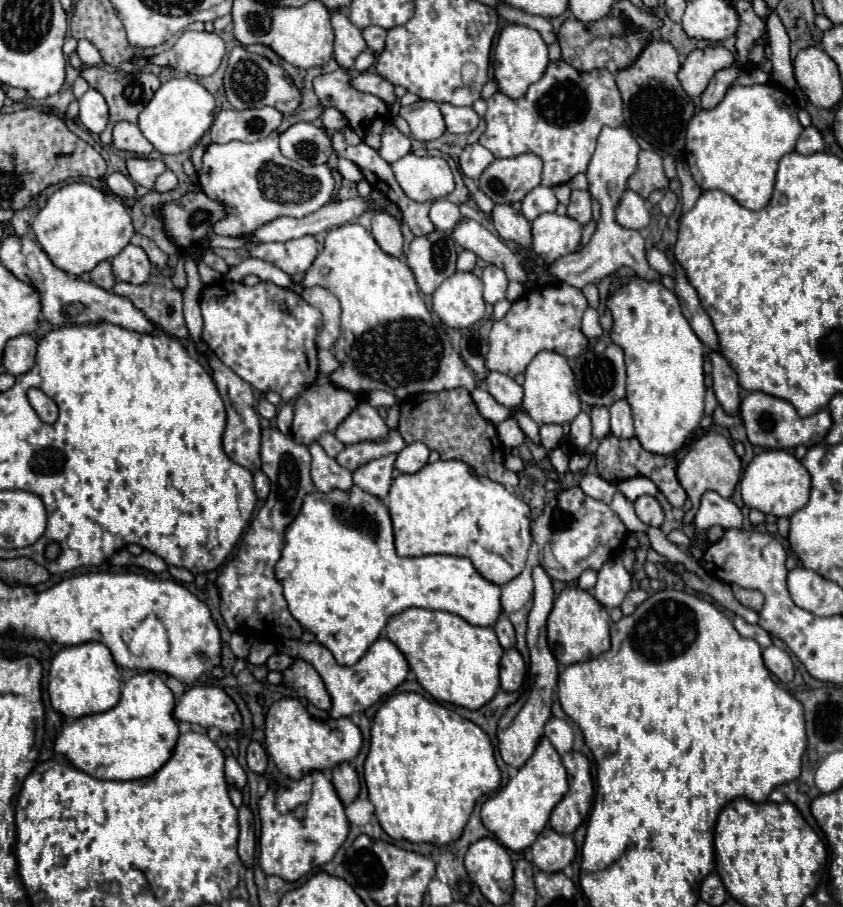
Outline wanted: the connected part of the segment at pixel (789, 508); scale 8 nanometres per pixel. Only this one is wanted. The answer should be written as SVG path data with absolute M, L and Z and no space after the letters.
M769 449L755 455L755 459L747 465L739 487L741 487L743 503L747 507L759 509L765 515L771 513L775 517L789 517L791 513L807 505L811 491L811 477L807 469L801 465L801 461L797 461L795 455L791 455L789 451Z

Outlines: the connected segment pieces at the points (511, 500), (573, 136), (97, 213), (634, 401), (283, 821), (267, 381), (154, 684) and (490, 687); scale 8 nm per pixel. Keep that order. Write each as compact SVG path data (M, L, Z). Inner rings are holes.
M439 459L435 463L427 463L417 473L395 477L385 503L393 519L395 547L399 557L419 557L419 555L433 555L433 553L467 557L481 573L481 577L495 585L507 585L525 567L527 551L533 541L529 505L523 499L509 493L501 483L477 475L463 461Z
M551 61L545 69L543 77L533 83L521 99L511 99L505 93L497 91L487 99L487 113L485 113L487 129L481 135L479 143L487 147L497 159L499 157L515 157L521 153L535 153L543 159L543 185L555 187L561 183L571 181L577 173L585 173L589 159L595 151L595 143L603 125L619 127L623 123L623 109L621 109L621 95L617 91L615 79L607 69L595 73L579 73L565 61Z
M69 183L47 199L47 205L33 221L33 231L37 243L59 269L83 275L129 245L133 237L133 221L123 201L117 197L109 197L89 183Z
M633 275L627 285L621 285L607 297L605 307L613 315L613 327L609 337L625 351L626 401L633 411L635 437L651 453L675 453L679 447L685 445L685 441L691 437L703 417L703 343L681 313L677 295L669 291L661 281L647 281L639 275Z
M311 771L299 781L277 789L275 805L271 791L257 803L261 817L259 863L267 875L279 875L285 881L297 881L313 867L333 859L349 833L349 821L333 783L321 771Z
M221 279L205 285L199 299L205 321L203 341L257 391L275 391L283 401L291 401L315 383L319 375L315 335L321 329L321 313L297 293L265 281L247 287Z
M139 672L125 683L121 699L113 709L63 723L55 737L53 751L97 779L129 781L151 777L151 773L161 769L171 757L179 735L173 707L175 697L159 674Z
M409 607L387 621L385 637L405 655L419 685L437 701L465 709L479 709L499 689L499 659L503 647L491 627L467 623L449 611Z

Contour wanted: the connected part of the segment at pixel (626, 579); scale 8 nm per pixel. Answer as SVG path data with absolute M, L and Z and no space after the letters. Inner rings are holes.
M611 557L601 571L597 573L597 585L595 585L595 599L607 607L619 607L623 597L631 589L631 573L623 567L619 557Z

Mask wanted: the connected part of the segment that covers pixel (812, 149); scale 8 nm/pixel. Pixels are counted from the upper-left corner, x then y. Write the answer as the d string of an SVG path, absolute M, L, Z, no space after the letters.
M807 127L803 129L803 133L799 135L797 139L797 147L795 147L797 153L801 155L811 155L811 153L817 153L817 151L823 151L823 139L819 135L819 131L815 127Z

